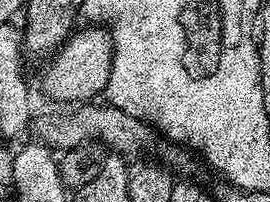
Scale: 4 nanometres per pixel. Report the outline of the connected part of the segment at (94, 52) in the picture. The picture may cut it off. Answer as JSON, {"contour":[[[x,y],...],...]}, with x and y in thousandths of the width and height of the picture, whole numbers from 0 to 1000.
{"contour":[[[326,124],[315,139],[315,153],[285,149],[252,178],[233,233],[189,277],[174,317],[181,332],[163,351],[163,450],[185,485],[237,510],[222,520],[352,495],[400,416],[415,337],[415,163],[381,124]]]}

